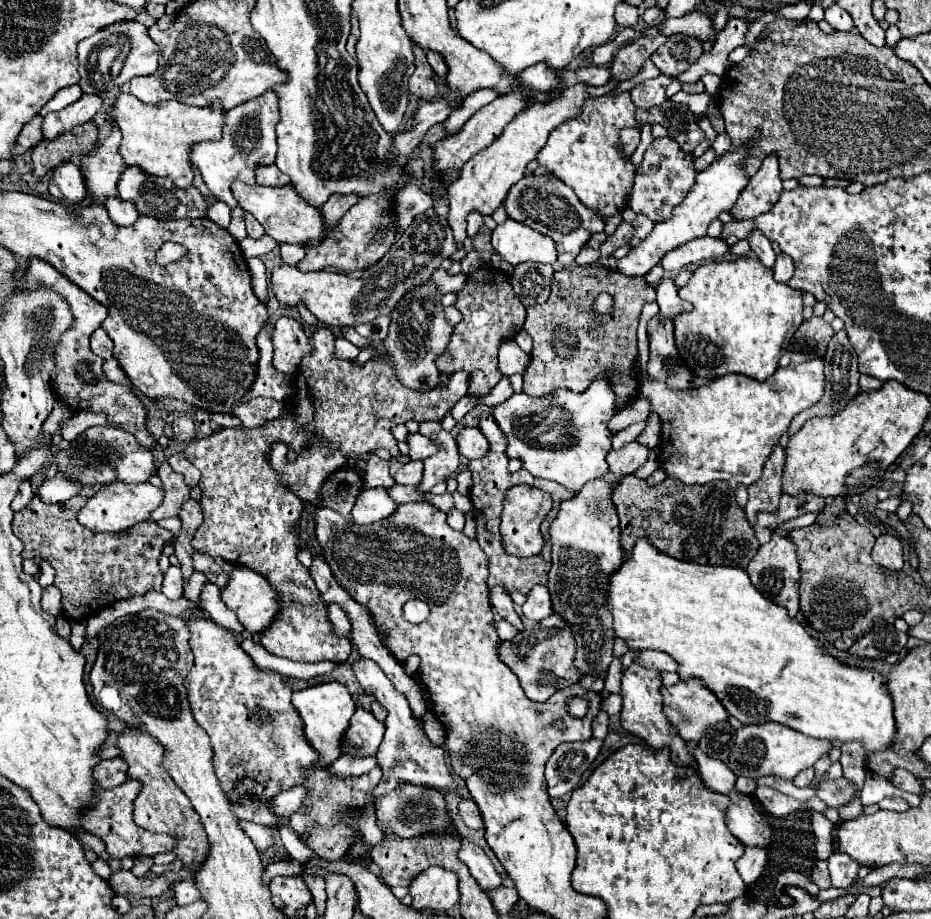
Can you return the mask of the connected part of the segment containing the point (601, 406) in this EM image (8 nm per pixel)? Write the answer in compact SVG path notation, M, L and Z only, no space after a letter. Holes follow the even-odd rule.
M616 369L600 375L590 383L584 393L574 393L568 389L548 393L542 397L530 397L526 393L514 393L510 399L496 407L496 423L508 437L508 457L516 457L524 463L534 477L550 479L566 489L578 493L588 481L606 475L608 463L606 455L612 449L614 433L608 429L608 421L618 413L616 393L610 377ZM552 425L562 425L570 437L568 447L544 447L536 443L536 437L550 431ZM546 427L546 429L542 429Z

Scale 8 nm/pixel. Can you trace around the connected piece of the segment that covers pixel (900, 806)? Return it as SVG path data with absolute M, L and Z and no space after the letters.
M886 797L878 805L880 805L880 809L890 809L890 811L906 811L906 809L910 809L908 801L902 799L902 797Z

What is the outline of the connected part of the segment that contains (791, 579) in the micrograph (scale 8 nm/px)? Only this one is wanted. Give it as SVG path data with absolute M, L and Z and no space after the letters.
M774 533L768 543L764 543L754 559L748 565L748 575L752 579L752 585L770 601L778 605L786 605L790 617L796 617L800 611L800 601L798 601L798 581L800 581L800 567L798 567L798 557L796 557L796 547L794 541L784 535L784 533Z

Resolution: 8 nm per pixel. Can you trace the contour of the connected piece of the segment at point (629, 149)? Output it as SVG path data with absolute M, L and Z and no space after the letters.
M624 129L620 131L622 135L622 141L620 141L620 147L624 147L624 153L634 153L634 149L638 147L638 141L640 141L640 131L638 129Z

